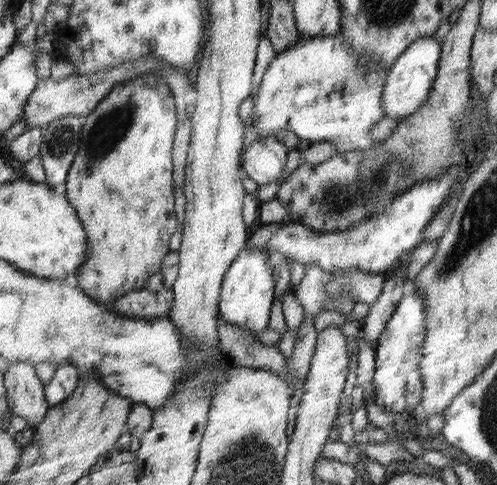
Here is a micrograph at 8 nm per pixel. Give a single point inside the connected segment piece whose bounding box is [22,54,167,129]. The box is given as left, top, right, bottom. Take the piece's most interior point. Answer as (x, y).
(78, 95)

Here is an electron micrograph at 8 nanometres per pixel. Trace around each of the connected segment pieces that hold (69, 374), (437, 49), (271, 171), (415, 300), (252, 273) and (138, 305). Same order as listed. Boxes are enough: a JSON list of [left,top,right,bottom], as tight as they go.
[[46,363,80,407],[383,37,442,119],[244,136,290,185],[374,287,427,414],[220,244,277,335],[107,286,175,320]]

